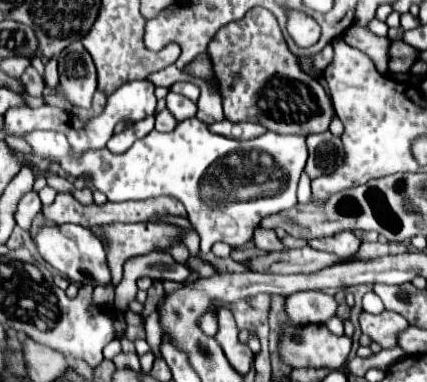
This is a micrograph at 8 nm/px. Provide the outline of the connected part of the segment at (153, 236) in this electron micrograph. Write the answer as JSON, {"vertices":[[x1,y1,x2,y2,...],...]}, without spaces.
{"vertices":[[154,222,113,223,93,226,92,233,98,238,108,238,108,268,112,272,112,284,122,278,122,264,132,256,150,254,156,246,168,250,176,240,180,240,180,228,170,224]]}

